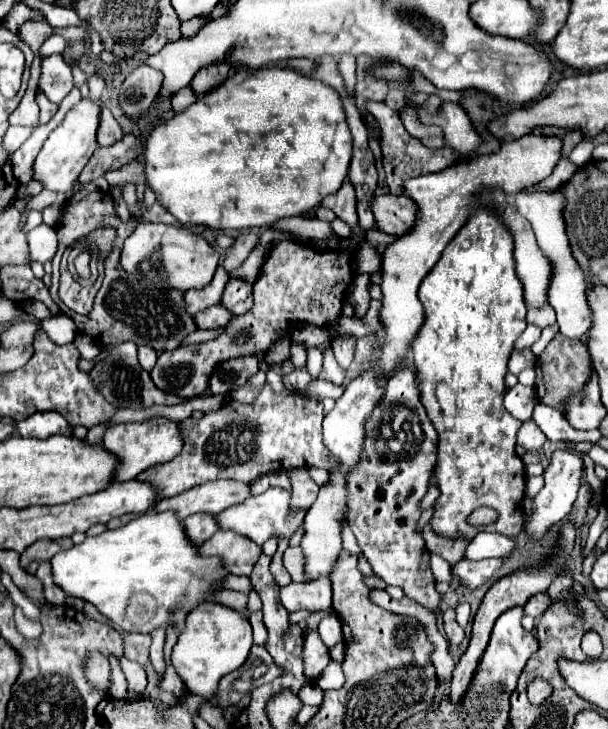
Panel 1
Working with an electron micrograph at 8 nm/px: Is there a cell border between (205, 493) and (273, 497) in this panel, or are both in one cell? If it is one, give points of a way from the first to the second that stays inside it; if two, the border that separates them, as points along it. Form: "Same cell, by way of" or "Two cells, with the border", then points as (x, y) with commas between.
Two cells, with the border (215, 515), (218, 515), (222, 510), (226, 510), (226, 508), (234, 504), (242, 503), (251, 495)

